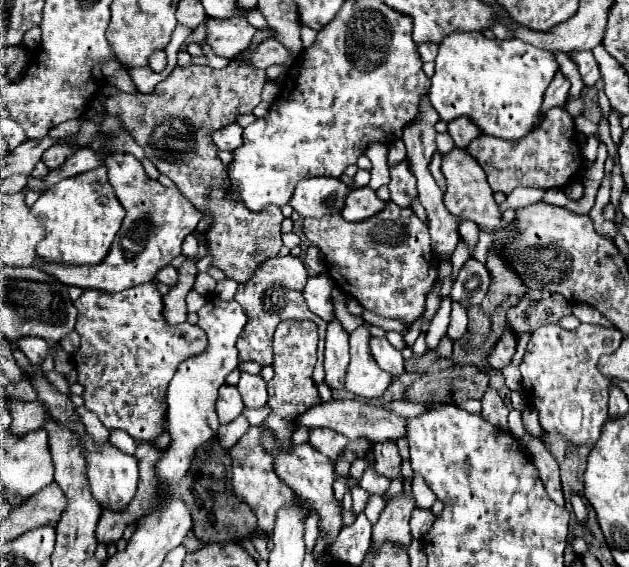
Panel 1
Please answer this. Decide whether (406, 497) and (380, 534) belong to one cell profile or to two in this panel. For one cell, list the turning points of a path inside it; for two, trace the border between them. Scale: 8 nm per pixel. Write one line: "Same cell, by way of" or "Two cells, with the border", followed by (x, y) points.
Same cell, by way of (395, 510), (391, 524)

